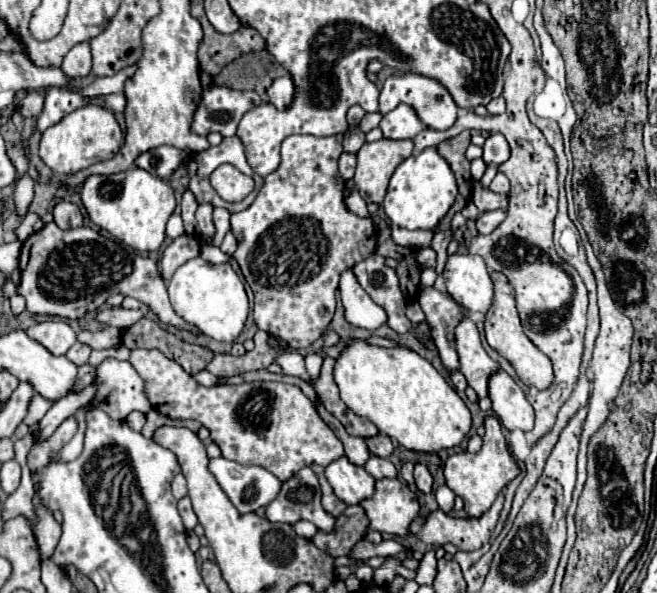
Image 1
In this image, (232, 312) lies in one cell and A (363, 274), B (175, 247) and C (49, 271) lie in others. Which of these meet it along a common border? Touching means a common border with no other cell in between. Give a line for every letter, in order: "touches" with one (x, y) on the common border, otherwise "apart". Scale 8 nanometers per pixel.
A: apart
B: touches (179, 266)
C: touches (177, 313)

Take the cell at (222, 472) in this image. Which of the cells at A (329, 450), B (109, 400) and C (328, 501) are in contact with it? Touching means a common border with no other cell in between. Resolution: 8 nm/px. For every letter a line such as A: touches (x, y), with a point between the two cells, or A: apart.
A: touches (253, 465)
B: apart
C: apart

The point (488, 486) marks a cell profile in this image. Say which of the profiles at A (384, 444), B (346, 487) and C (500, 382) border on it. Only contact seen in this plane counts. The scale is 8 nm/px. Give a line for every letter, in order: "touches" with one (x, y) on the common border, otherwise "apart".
A: apart
B: apart
C: touches (497, 418)

